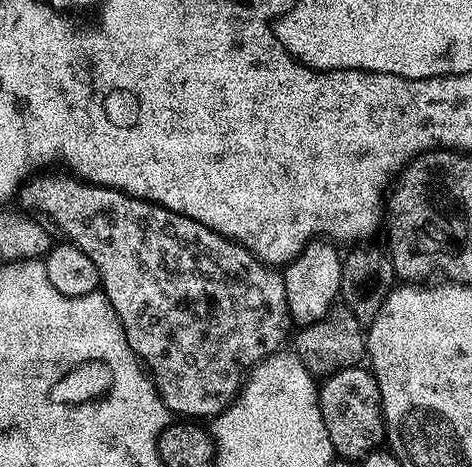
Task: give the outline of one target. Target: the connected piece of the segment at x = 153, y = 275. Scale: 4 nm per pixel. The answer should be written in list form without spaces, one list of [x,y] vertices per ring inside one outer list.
[[[65,176],[44,177],[40,181],[35,180],[32,184],[29,184],[20,195],[23,203],[27,205],[23,206],[30,211],[40,209],[42,212],[48,213],[55,223],[62,228],[62,233],[66,236],[63,238],[69,244],[80,247],[80,251],[84,251],[84,255],[88,255],[88,259],[92,259],[92,263],[96,263],[101,292],[106,294],[106,298],[110,300],[110,306],[118,313],[118,318],[124,327],[130,346],[148,370],[155,387],[162,395],[162,401],[170,408],[171,412],[176,415],[183,415],[188,419],[202,419],[198,417],[208,417],[210,415],[212,417],[220,413],[230,403],[240,387],[240,380],[244,373],[241,373],[242,369],[238,364],[241,361],[257,363],[267,354],[277,352],[283,346],[281,343],[286,337],[286,332],[288,332],[287,337],[291,332],[292,322],[286,306],[286,292],[282,282],[282,273],[277,268],[262,264],[242,245],[238,245],[224,235],[204,227],[204,223],[200,223],[196,219],[188,219],[188,215],[168,211],[163,205],[154,205],[151,201],[141,201],[139,197],[122,193],[118,189],[106,189],[102,185],[92,185],[81,179],[75,179],[73,176]]]

